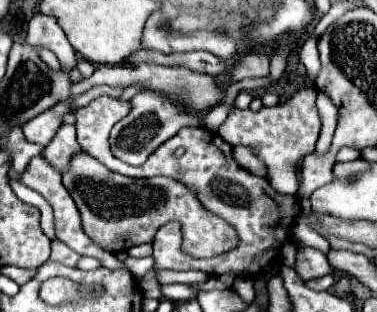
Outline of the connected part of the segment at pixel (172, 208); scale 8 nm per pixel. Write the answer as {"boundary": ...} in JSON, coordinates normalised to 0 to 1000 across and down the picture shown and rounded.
{"boundary":[[[207,487],[191,500],[180,551],[164,558],[164,583],[212,679],[228,750],[289,808],[318,808],[329,792],[337,804],[350,788],[401,779],[414,737],[446,705],[472,705],[483,718],[483,804],[515,827],[562,827],[584,808],[615,801],[631,782],[626,744],[610,718],[541,673],[520,628],[456,571],[334,571],[292,551],[228,487]]]}

